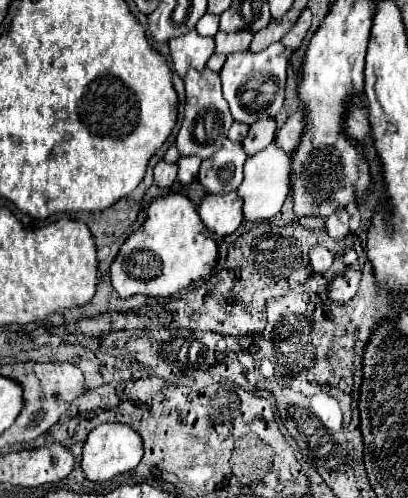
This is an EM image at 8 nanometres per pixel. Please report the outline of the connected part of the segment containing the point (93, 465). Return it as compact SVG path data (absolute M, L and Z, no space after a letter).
M101 424L97 426L83 446L83 472L87 480L105 482L117 474L133 470L143 458L143 440L141 436L127 424Z

